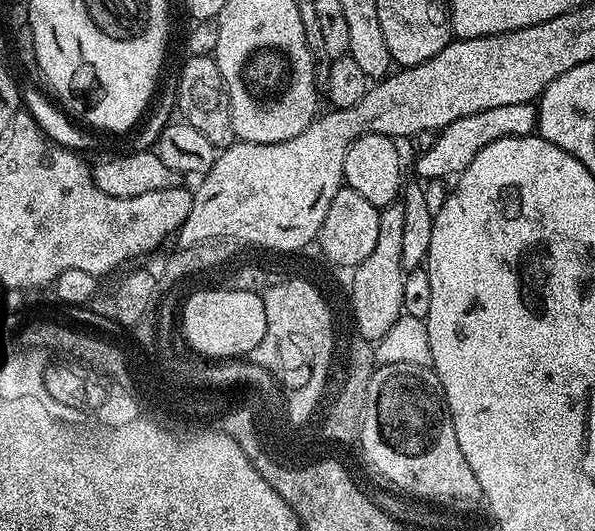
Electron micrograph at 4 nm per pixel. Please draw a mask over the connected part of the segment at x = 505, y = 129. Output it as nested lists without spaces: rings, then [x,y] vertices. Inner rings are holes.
[[[534,103],[520,105],[499,105],[496,109],[484,109],[480,113],[472,113],[468,117],[460,117],[460,121],[452,121],[452,125],[438,132],[432,149],[421,152],[414,163],[414,171],[419,180],[430,179],[453,180],[468,169],[468,165],[488,145],[501,139],[524,137],[535,134],[538,125],[538,109]]]

